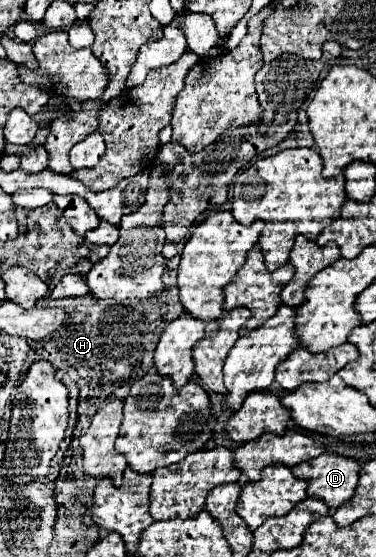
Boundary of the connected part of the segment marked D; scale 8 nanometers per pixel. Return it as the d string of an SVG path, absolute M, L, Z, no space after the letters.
M324 452L318 458L292 466L292 472L310 482L308 496L320 498L328 508L338 508L352 498L360 464L354 458Z

